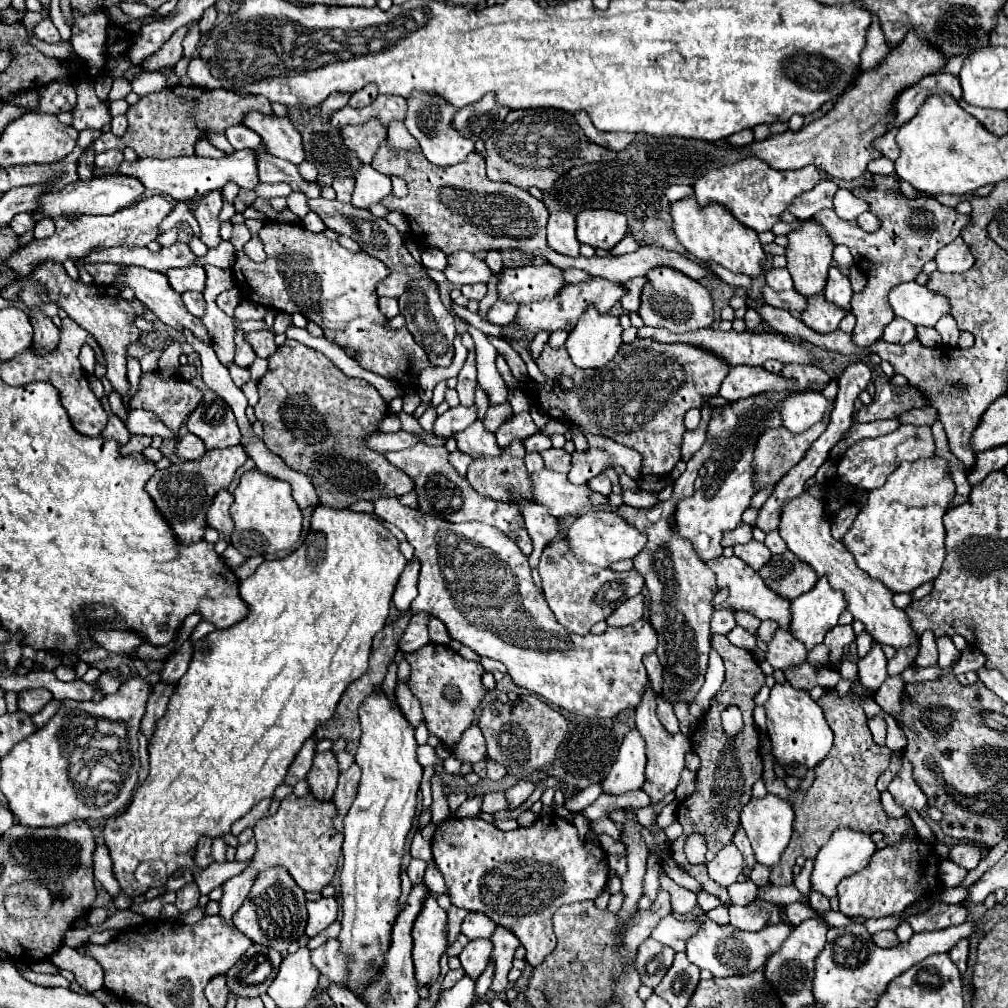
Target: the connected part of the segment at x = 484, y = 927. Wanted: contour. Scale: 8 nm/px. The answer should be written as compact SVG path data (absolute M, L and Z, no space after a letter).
M469 913L463 921L461 933L469 939L477 939L477 937L491 937L495 933L497 925L493 921L489 921L489 917L485 917L483 913Z

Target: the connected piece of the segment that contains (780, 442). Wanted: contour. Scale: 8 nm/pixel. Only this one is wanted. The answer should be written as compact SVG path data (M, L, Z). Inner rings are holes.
M817 423L805 433L789 433L789 429L765 429L765 433L757 439L753 453L753 469L757 473L757 491L775 487L781 477L797 461L805 457L809 447L817 441L817 437L825 431L825 423Z

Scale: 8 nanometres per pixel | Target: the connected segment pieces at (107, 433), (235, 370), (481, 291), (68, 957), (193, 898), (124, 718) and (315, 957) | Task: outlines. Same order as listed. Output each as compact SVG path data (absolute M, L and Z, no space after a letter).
M115 415L109 417L109 423L107 423L107 427L103 429L101 435L105 439L115 439L119 445L125 445L129 441L129 437L131 437L129 431L127 431L127 427L125 427L125 423L119 417L115 417Z
M231 365L229 367L229 373L231 373L231 379L233 379L233 383L237 387L243 387L249 381L249 371L245 371L245 369L237 367L237 365Z
M475 283L475 285L463 285L461 293L469 299L469 301L481 301L487 293L487 285L485 283Z
M63 945L61 951L53 953L51 963L57 965L59 969L73 971L77 983L89 993L103 987L103 969L101 969L101 965L97 961L93 961L91 957L85 957L85 955L77 953L75 949L67 947L67 945Z
M191 881L191 883L187 883L185 887L181 887L181 889L177 891L175 907L179 909L179 913L185 913L185 911L189 911L189 909L193 909L193 907L197 905L199 897L201 897L201 893L199 893L199 889L197 889L197 883Z
M133 675L127 679L127 683L123 683L119 687L117 693L105 695L105 699L101 703L93 703L93 701L83 701L77 707L71 703L69 709L83 709L85 713L97 715L97 717L105 717L107 721L115 721L115 723L125 723L129 727L129 745L133 755L137 755L137 733L139 733L139 723L141 717L145 713L145 703L147 697L151 693L151 687L147 681L143 681L141 677Z
M329 939L317 947L311 953L311 961L329 981L345 983L349 977L349 955L341 953L341 943L337 939Z

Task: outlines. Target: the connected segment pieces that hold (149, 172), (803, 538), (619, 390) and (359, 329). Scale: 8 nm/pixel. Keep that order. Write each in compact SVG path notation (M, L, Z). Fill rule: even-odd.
M235 151L233 155L227 155L223 159L207 159L207 157L175 157L175 159L137 159L135 163L123 161L119 167L121 175L137 177L149 191L153 193L167 193L177 201L185 201L197 195L203 195L213 189L221 189L225 183L235 181L241 189L255 189L259 183L257 177L257 163L255 163L255 151Z
M803 493L801 497L793 499L789 505L783 507L781 513L781 523L779 523L779 533L787 547L805 563L809 563L815 571L817 577L827 577L829 585L833 589L843 591L847 599L847 611L865 625L867 633L885 645L891 645L895 649L899 647L909 647L917 641L909 619L903 609L897 609L891 601L893 593L885 589L885 585L873 577L869 577L863 569L857 567L853 555L841 545L841 541L833 539L831 535L831 523L829 517L825 515L823 501L811 497L809 493Z
M635 339L633 343L623 343L617 351L617 357L605 365L605 369L577 369L573 361L569 361L569 353L565 347L551 347L547 343L547 349L541 351L541 357L537 357L537 367L545 375L543 383L537 383L535 379L525 381L525 393L533 399L533 403L539 407L541 413L549 415L551 419L563 419L569 423L575 423L583 427L587 433L609 437L625 447L631 447L641 453L643 457L643 477L665 477L671 473L675 463L681 459L681 437L687 431L683 423L683 415L691 407L703 407L709 397L715 397L719 393L721 381L725 379L729 365L715 357L713 353L703 353L703 349L697 349L695 345L685 343L673 343L663 345L653 339ZM561 377L571 377L573 387L563 389Z
M269 221L259 231L259 239L265 245L267 259L263 263L253 263L245 253L243 245L249 241L249 229L245 225L233 225L231 243L235 247L235 265L233 275L241 289L241 297L265 307L279 309L283 313L301 313L307 321L317 323L325 337L333 343L337 343L343 349L351 349L351 357L367 371L373 371L377 375L389 377L399 385L411 385L419 383L419 375L427 367L435 367L427 353L415 343L413 335L401 327L391 329L387 323L389 319L379 311L377 307L377 285L389 275L389 269L383 261L377 261L369 257L367 253L353 253L341 247L337 241L329 241L323 233L311 233L299 223L277 223Z

